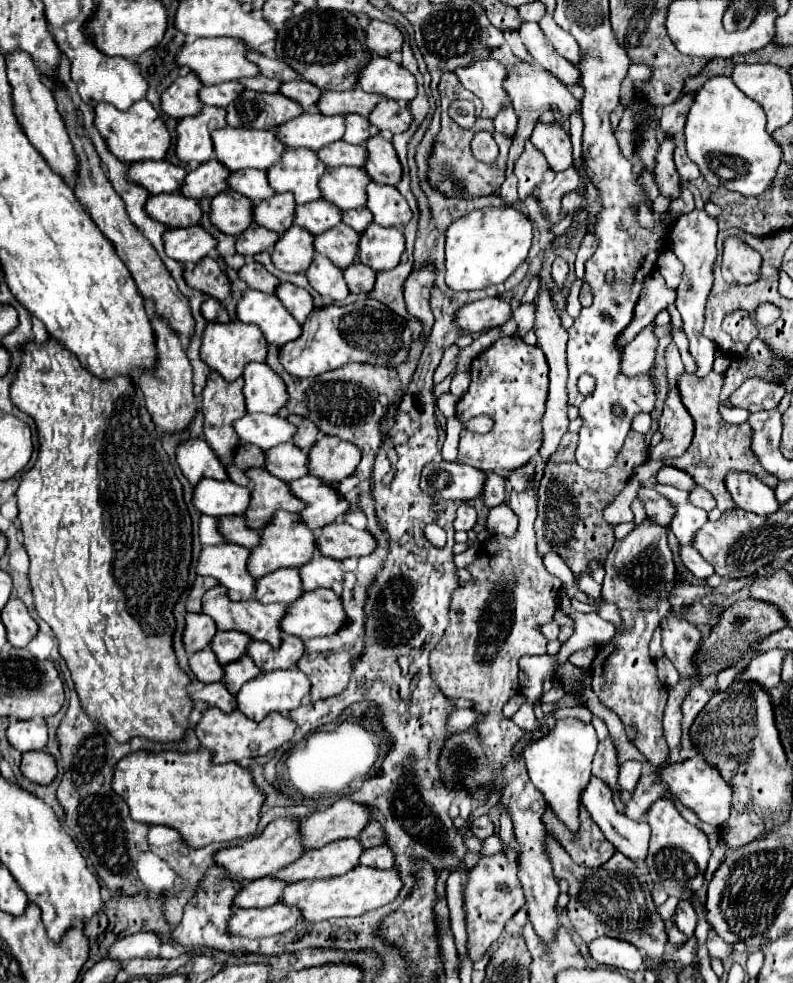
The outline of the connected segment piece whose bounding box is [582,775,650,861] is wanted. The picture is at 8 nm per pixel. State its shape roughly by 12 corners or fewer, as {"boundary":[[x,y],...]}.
{"boundary":[[590,777],[582,805],[606,839],[638,861],[650,827],[614,807],[608,783]]}

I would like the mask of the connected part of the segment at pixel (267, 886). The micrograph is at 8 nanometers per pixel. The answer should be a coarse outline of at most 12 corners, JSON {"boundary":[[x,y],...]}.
{"boundary":[[250,881],[236,893],[232,907],[270,907],[280,901],[284,881]]}

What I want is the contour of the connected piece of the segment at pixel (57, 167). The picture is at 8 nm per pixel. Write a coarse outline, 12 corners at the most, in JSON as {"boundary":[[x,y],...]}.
{"boundary":[[8,53],[14,113],[62,177],[76,175],[72,141],[28,53]]}

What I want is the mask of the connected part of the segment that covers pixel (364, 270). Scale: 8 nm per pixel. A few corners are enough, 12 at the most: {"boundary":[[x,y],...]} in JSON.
{"boundary":[[354,261],[344,269],[350,293],[368,293],[376,273]]}

